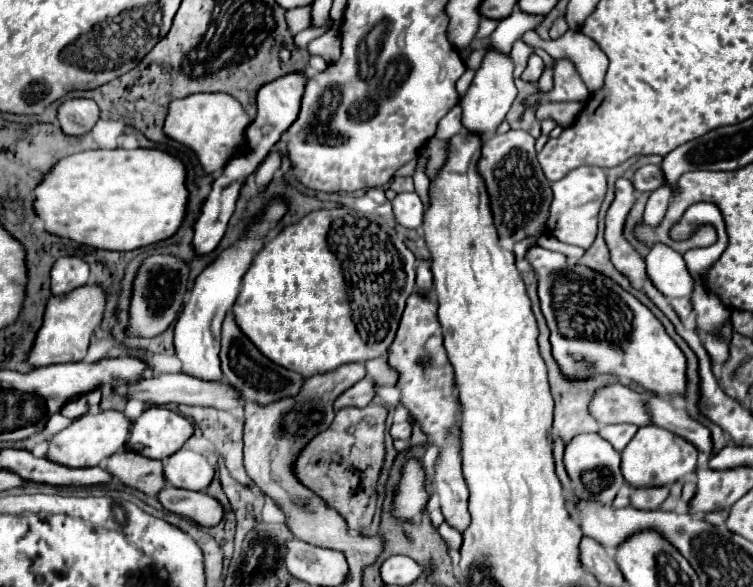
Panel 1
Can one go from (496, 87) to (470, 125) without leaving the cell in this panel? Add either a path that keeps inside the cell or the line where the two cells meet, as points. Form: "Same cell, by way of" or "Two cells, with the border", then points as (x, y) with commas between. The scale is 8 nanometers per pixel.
Same cell, by way of (486, 104)

